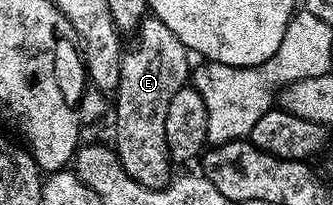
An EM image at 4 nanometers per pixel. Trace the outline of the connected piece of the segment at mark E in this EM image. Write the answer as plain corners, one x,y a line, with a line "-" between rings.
155,16
145,17
132,40
133,50
125,49
120,59
120,83
114,91
114,149
122,168
134,181
158,189
167,185
174,174
174,163
166,148
166,108
174,92
189,81
190,52
166,28
164,20

